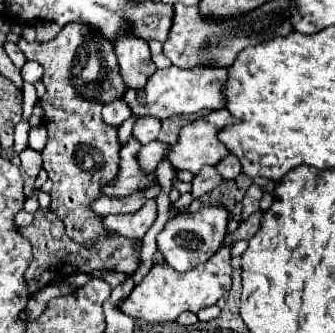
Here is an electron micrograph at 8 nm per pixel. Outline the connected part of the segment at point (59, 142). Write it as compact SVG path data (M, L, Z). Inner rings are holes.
M74 21L62 27L62 31L44 43L28 43L20 39L18 47L26 59L44 67L42 81L46 93L38 99L44 109L44 127L48 131L48 143L42 151L42 169L54 183L50 197L50 209L64 221L66 235L80 243L92 245L98 235L108 235L100 217L90 209L90 203L100 197L104 183L112 181L118 173L118 131L102 123L102 105L94 99L118 99L126 85L120 75L120 67L110 43L98 29Z

